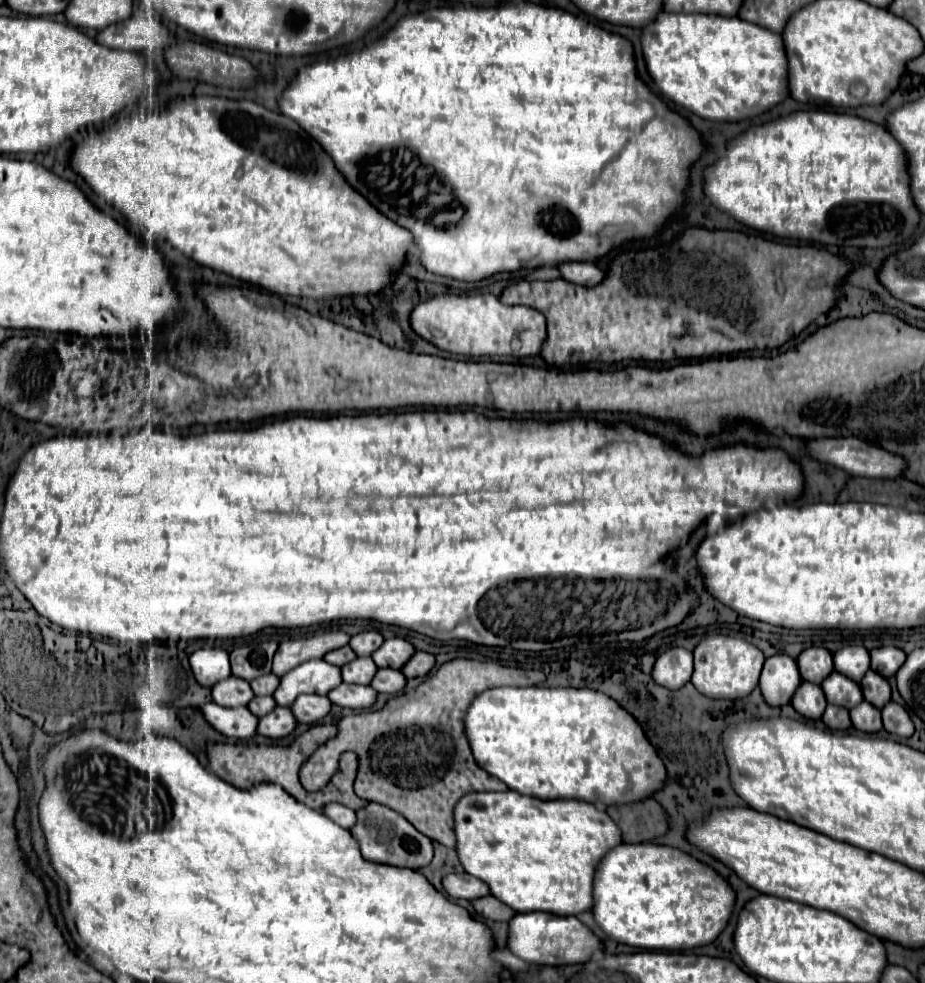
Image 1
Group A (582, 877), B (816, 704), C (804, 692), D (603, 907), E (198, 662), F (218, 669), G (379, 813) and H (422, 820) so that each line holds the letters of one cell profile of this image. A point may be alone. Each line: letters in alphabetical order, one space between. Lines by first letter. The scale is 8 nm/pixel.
A
B C
D
E F
G
H

